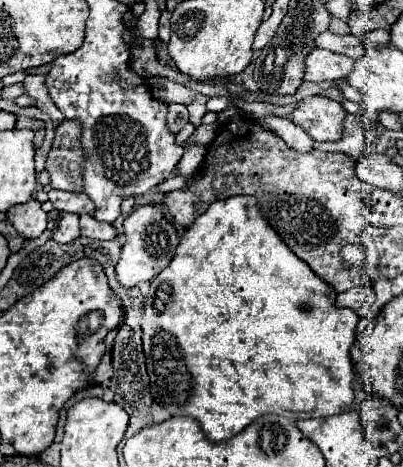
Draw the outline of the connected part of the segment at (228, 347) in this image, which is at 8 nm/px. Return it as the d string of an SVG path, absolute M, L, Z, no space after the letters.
M235 196L213 202L207 212L203 212L183 234L173 260L169 266L151 282L151 294L145 298L145 316L141 322L143 328L143 350L147 356L147 370L151 378L151 396L159 402L171 416L189 416L201 424L201 430L211 442L227 442L243 432L253 420L265 414L277 414L289 418L293 422L301 418L315 418L315 416L333 416L347 408L353 408L353 388L351 380L355 376L355 366L349 356L349 348L355 342L355 328L359 322L357 312L351 308L335 306L335 300L329 290L331 284L321 280L301 258L297 258L281 238L273 232L273 228L261 218L257 210L257 200L249 196Z

